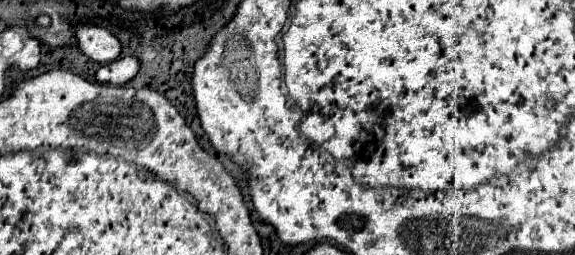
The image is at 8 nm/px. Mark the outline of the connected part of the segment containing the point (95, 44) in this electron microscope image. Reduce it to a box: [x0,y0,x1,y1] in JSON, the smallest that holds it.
[74,21,120,63]

